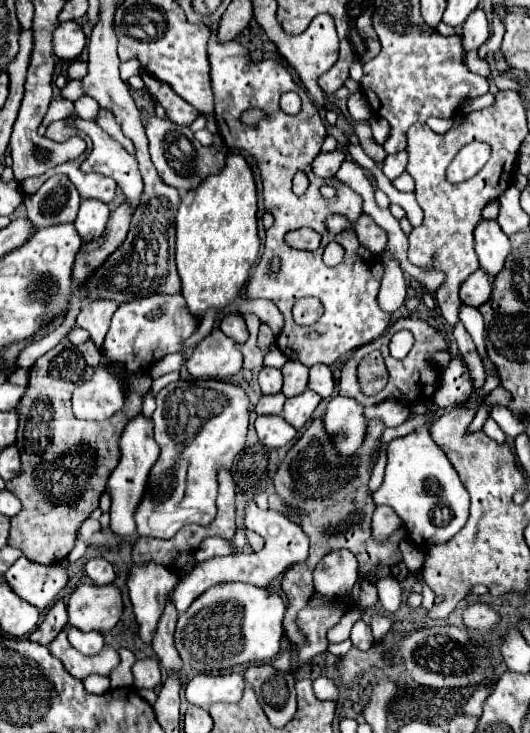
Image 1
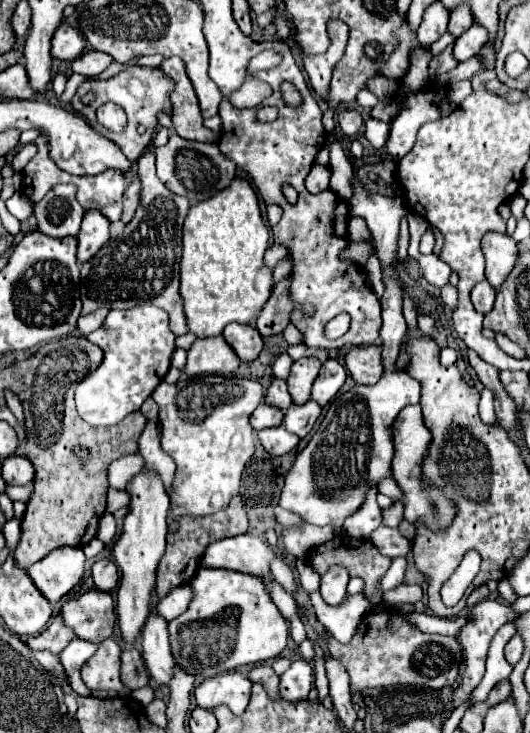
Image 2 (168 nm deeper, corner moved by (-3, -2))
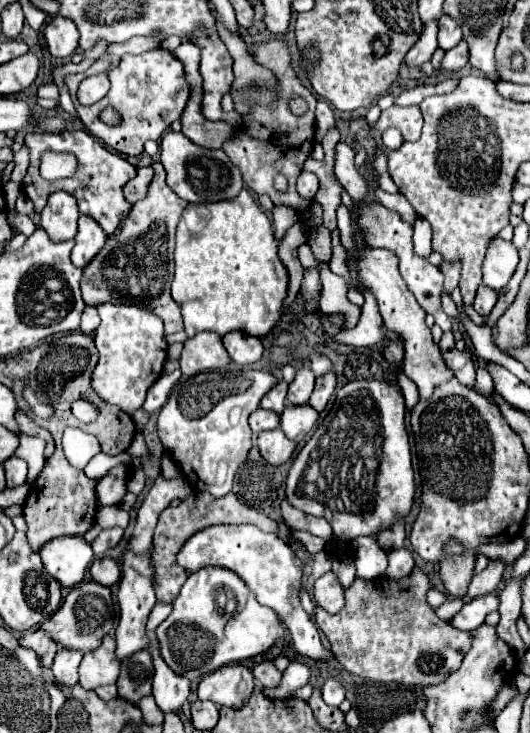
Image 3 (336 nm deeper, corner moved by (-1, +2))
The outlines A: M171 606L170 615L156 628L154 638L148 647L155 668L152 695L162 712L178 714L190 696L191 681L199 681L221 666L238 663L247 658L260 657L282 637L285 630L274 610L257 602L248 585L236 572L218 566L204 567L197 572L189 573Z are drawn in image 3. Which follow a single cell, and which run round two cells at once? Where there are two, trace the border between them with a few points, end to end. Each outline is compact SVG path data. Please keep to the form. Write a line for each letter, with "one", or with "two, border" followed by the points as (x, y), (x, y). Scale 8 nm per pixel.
A: two, border (154, 638), (158, 643), (158, 653), (161, 659), (170, 669), (190, 681)

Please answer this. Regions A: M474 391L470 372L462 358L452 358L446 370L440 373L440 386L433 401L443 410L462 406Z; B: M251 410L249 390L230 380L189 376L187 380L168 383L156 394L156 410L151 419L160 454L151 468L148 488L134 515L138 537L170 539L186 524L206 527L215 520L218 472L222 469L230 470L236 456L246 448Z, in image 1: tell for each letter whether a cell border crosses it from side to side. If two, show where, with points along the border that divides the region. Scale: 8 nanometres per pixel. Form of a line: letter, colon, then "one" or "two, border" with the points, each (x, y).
A: one
B: one

